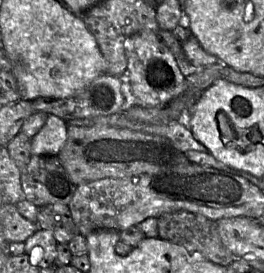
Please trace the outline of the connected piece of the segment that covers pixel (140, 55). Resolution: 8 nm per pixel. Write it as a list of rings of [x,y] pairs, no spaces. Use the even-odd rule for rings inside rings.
[[[137,33],[125,41],[126,74],[137,103],[143,107],[160,107],[186,90],[185,77],[178,63],[156,33]]]

